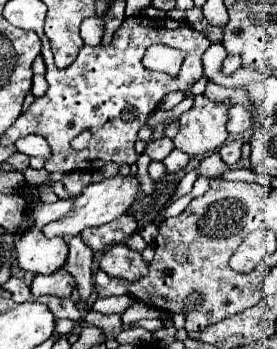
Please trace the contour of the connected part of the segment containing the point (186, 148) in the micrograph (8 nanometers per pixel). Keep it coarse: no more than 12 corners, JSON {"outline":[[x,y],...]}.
{"outline":[[204,94],[180,116],[174,146],[190,156],[218,150],[232,104]]}

